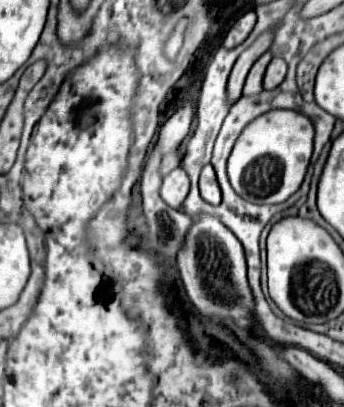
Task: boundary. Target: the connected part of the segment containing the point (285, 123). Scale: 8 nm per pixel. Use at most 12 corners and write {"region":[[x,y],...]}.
{"region":[[270,110],[238,136],[228,178],[254,204],[302,184],[314,126]]}

